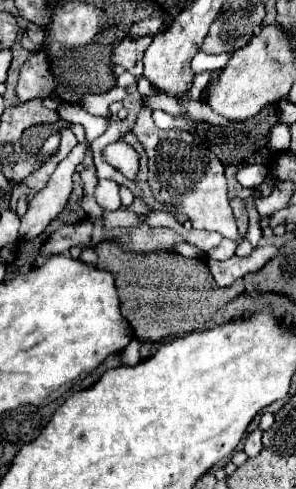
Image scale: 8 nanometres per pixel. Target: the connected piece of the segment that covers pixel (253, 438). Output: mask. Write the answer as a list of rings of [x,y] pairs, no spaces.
[[[257,429],[257,431],[247,435],[247,439],[245,439],[245,453],[249,457],[255,457],[255,455],[259,455],[259,451],[261,451],[261,431]]]

